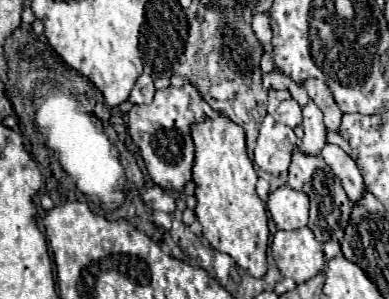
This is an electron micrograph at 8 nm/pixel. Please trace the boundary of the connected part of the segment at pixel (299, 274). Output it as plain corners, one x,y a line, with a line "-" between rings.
308,227
294,231
276,231
272,239
272,257
284,277
304,283
324,267
322,243
314,239

